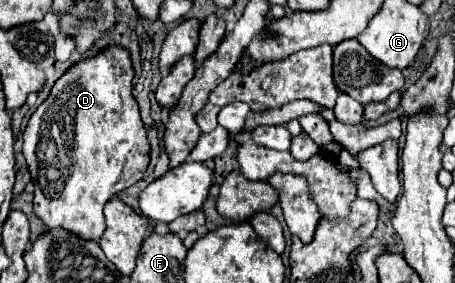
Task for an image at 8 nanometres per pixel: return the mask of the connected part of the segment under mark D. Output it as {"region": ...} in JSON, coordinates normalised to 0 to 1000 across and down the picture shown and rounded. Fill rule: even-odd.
{"region":[[[244,163],[209,205],[191,205],[147,247],[112,311],[108,346],[68,403],[51,466],[51,551],[77,650],[73,742],[103,813],[138,806],[178,848],[218,855],[231,820],[231,714],[310,636],[323,601],[332,516],[305,417],[305,375],[288,332],[288,283],[292,233],[284,184],[266,163]]]}

